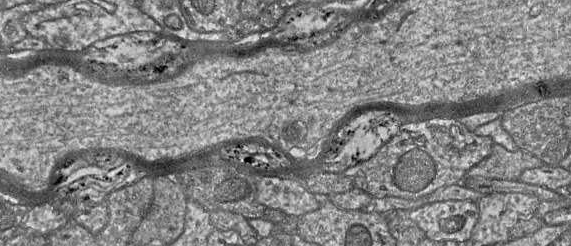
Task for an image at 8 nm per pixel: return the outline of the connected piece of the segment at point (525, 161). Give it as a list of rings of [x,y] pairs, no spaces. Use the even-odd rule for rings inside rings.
[[[494,143],[491,154],[469,169],[466,176],[516,181],[524,170],[543,165],[540,159],[525,150],[510,152]]]

